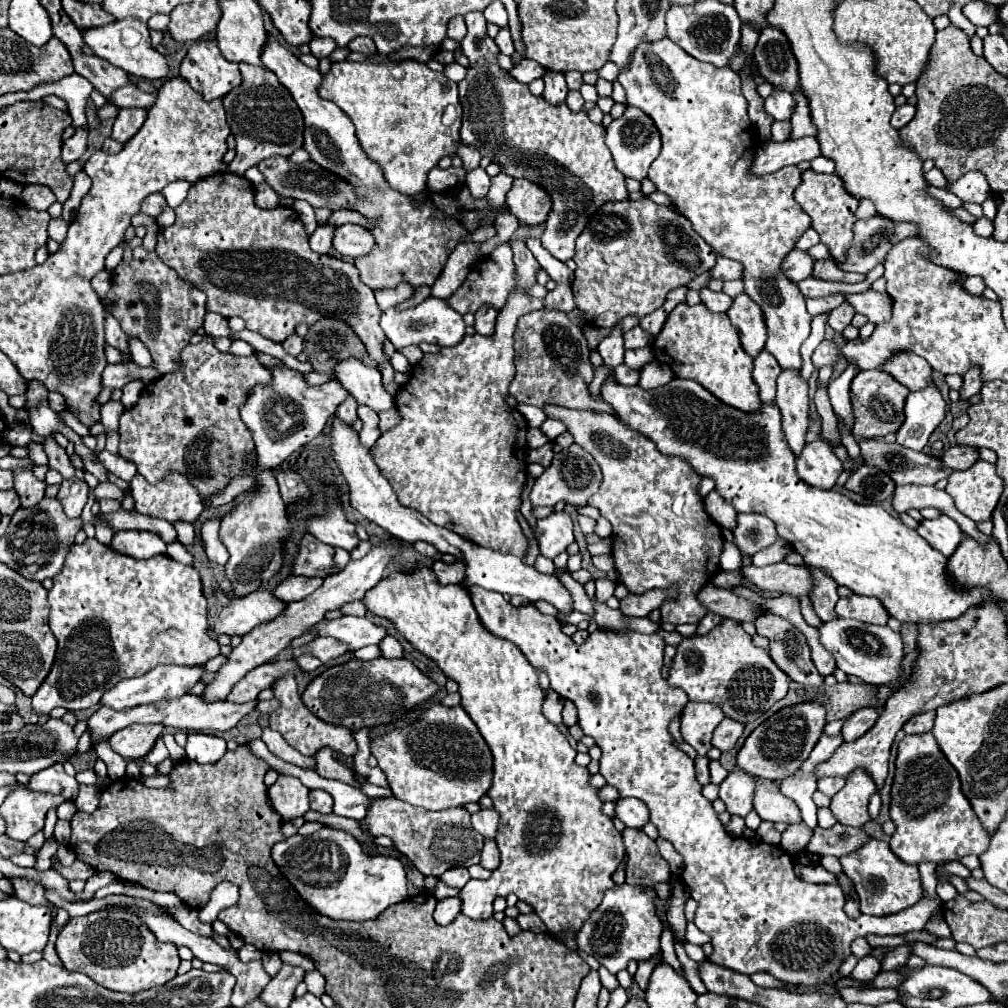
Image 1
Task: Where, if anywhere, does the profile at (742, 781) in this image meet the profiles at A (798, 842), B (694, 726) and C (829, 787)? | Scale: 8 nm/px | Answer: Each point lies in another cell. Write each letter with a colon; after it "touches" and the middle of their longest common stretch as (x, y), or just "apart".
A: apart
B: apart
C: apart

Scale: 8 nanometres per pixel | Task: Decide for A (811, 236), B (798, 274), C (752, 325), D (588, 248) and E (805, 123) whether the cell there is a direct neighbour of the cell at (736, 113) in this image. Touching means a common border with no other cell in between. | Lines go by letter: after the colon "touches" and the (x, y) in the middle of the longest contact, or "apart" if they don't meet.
A: touches (800, 236)
B: touches (784, 272)
C: touches (762, 315)
D: touches (694, 229)
E: apart

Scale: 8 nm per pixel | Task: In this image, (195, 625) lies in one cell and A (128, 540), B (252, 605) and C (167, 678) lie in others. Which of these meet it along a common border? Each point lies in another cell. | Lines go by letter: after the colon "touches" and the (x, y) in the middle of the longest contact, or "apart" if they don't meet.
A: touches (133, 556)
B: touches (210, 631)
C: touches (147, 672)

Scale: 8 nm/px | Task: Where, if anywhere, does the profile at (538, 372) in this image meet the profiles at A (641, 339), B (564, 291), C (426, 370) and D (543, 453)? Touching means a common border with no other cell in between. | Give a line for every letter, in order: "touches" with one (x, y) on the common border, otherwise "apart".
A: apart
B: touches (557, 309)
C: touches (513, 346)
D: apart

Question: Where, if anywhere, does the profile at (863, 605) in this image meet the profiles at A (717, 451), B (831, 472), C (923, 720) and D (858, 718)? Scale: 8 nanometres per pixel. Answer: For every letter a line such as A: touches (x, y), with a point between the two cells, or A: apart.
A: touches (876, 598)
B: apart
C: apart
D: apart

